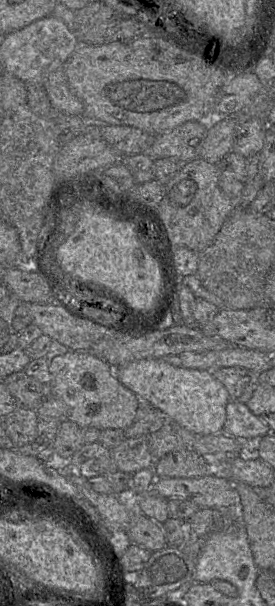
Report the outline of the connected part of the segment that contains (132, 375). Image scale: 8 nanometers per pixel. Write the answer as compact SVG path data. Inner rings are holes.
M141 359L116 367L115 373L120 382L143 403L159 409L173 424L198 435L211 435L223 431L230 396L225 386L213 376L212 371L175 367L164 359Z

